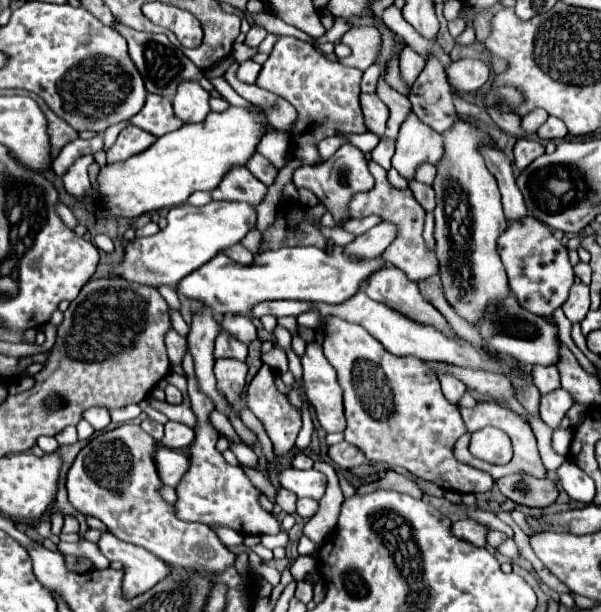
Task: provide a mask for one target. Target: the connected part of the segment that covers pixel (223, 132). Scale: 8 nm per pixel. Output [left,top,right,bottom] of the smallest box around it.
[99,107,269,219]

